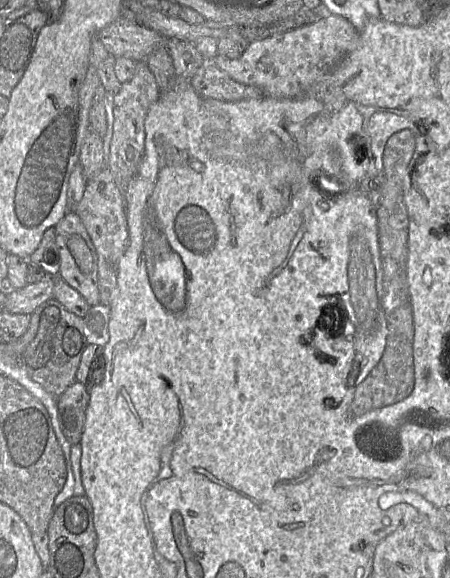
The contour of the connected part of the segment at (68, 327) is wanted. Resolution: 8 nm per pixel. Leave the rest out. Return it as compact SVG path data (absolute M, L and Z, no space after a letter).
M52 298L32 314L26 333L13 343L14 351L26 367L30 378L59 398L76 381L81 357L89 345L84 334L83 318L69 312Z

